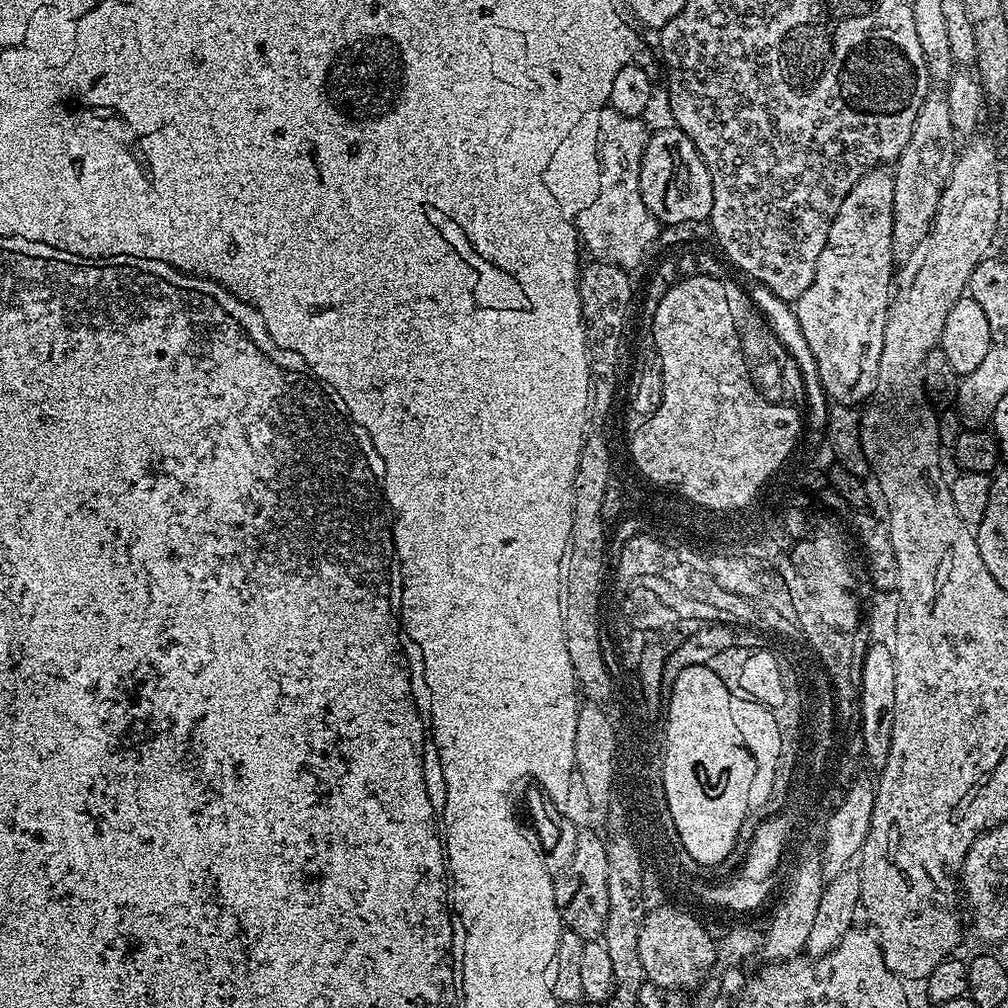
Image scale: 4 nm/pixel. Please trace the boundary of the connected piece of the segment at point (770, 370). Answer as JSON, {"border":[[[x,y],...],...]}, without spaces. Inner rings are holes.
{"border":[[[729,277],[712,278],[712,283],[720,285],[724,292],[724,302],[728,307],[728,318],[732,322],[735,333],[737,352],[740,352],[741,363],[744,364],[744,375],[753,392],[760,400],[773,408],[785,408],[793,416],[803,417],[805,405],[804,386],[797,364],[771,332],[766,319],[752,303],[745,289],[730,281]]]}

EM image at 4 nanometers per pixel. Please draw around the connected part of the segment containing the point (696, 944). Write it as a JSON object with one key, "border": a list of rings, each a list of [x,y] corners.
{"border":[[[662,911],[649,919],[644,925],[640,940],[640,953],[643,953],[642,970],[647,983],[656,985],[661,990],[683,988],[699,989],[697,980],[708,968],[712,960],[712,944],[704,932],[692,923],[692,920],[674,911]]]}

